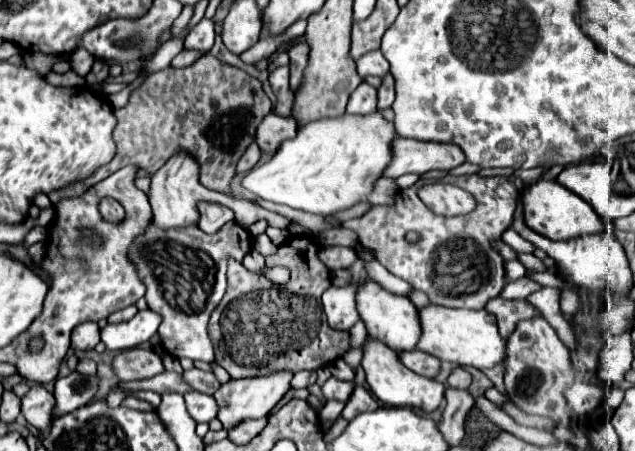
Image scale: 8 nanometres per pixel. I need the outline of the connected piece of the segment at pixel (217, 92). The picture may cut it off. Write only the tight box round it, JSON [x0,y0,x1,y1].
[50,54,270,204]

